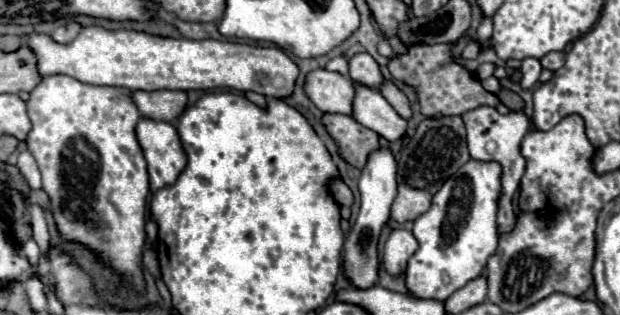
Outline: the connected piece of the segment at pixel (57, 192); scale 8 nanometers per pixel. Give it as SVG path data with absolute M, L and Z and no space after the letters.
M54 74L44 78L28 98L28 116L32 120L32 130L26 140L26 148L34 154L40 174L42 188L52 200L52 214L58 232L64 240L74 240L86 244L90 250L98 252L104 262L112 264L114 270L126 274L138 290L144 290L144 278L140 270L142 246L146 240L144 220L146 220L146 198L148 174L142 148L136 140L134 128L142 118L140 110L132 106L130 90L110 88L110 86L88 86L68 78L64 74Z

